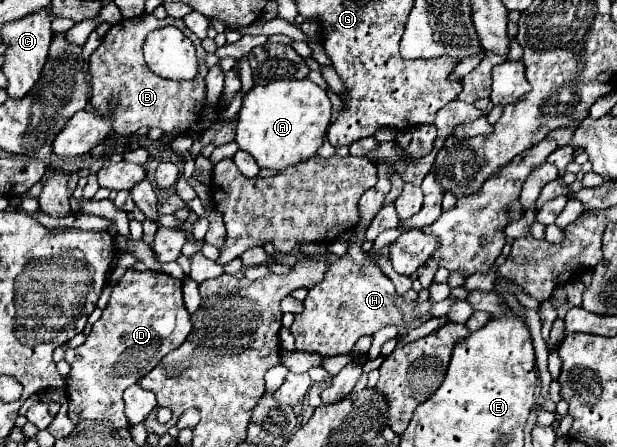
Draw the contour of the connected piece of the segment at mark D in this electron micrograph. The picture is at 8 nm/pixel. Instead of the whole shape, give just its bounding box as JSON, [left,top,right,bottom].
[63,270,191,428]

